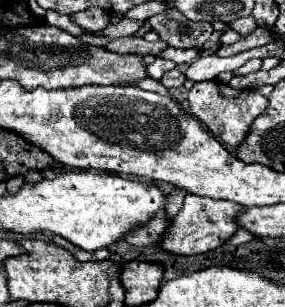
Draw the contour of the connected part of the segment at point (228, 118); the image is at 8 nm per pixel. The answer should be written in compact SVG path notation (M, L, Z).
M203 81L195 83L189 91L189 107L191 113L223 143L239 147L247 137L247 131L255 117L259 117L267 109L267 97L263 97L255 89L233 89L229 85L221 85L219 81Z

